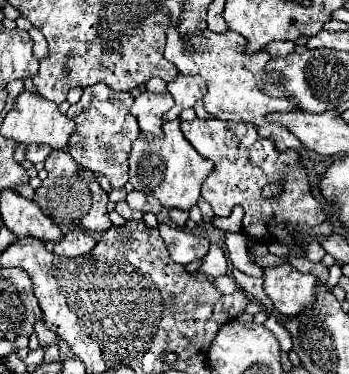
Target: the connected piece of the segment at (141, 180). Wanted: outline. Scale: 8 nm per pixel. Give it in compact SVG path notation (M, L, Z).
M178 119L166 121L162 131L164 131L164 137L140 135L134 141L134 147L130 153L130 183L136 191L156 197L166 209L190 211L200 199L200 189L204 179L214 171L214 163L210 163L208 159L202 159L202 155L198 155L194 147L186 143L186 137L180 131Z

